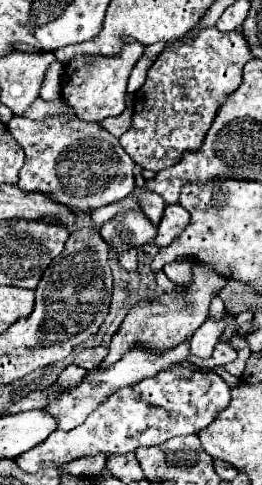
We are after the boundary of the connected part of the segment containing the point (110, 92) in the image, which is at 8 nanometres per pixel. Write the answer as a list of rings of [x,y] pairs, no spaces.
[[[130,42],[114,56],[86,56],[78,54],[64,66],[62,98],[70,104],[80,120],[100,122],[108,116],[120,116],[126,108],[126,84],[132,68],[144,54],[144,44]]]

